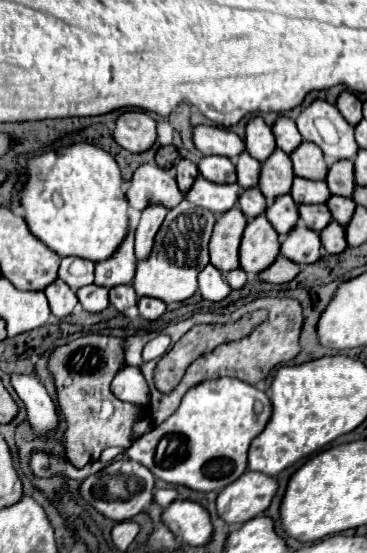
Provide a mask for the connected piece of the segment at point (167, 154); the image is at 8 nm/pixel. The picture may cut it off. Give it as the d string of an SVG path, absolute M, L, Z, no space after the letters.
M162 146L162 148L158 148L154 160L160 168L172 168L178 160L178 150L174 146Z

